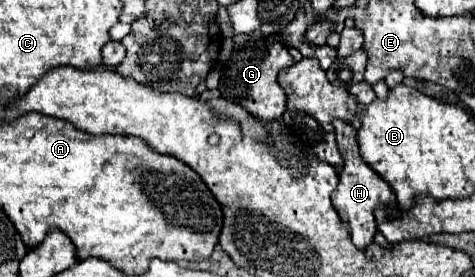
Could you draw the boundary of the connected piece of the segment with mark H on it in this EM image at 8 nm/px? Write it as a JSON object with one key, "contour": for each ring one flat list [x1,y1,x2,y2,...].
{"contour":[[335,119,333,125,335,125,337,147,343,157,343,171,339,175,339,185,333,191,331,201,333,201,333,207,337,209,341,221,349,227,353,245,359,247,361,251,365,251,373,243,373,237,377,233,377,221,375,221,377,207,387,207,389,203,395,203,393,189,389,189,389,185,377,173,373,173,373,169,369,169,369,165,365,165,365,161,361,159,359,145,357,145,357,131,341,119]]}

